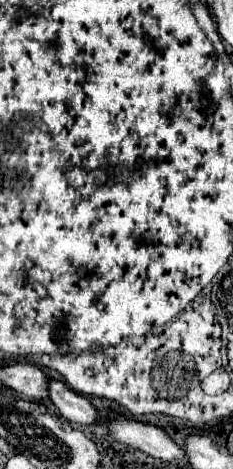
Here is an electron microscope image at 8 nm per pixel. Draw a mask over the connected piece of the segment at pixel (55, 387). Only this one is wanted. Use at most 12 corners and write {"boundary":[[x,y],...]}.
{"boundary":[[49,379],[49,401],[73,425],[91,425],[91,401]]}

